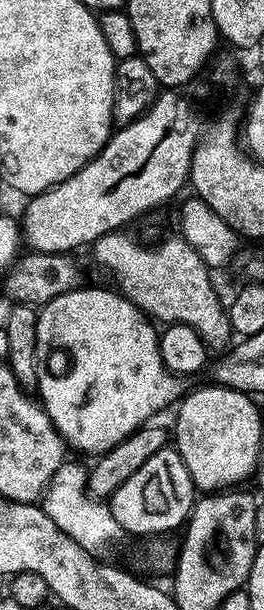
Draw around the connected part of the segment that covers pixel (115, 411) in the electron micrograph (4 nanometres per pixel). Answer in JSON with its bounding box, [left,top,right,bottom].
[38,288,186,454]

